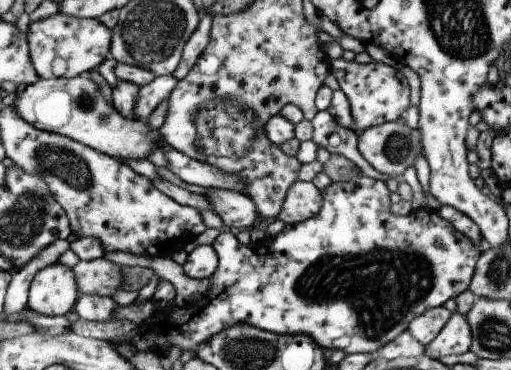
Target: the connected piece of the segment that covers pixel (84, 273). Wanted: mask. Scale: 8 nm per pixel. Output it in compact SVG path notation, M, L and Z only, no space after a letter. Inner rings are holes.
M104 256L92 261L80 260L72 267L80 295L112 297L123 285L121 266Z

